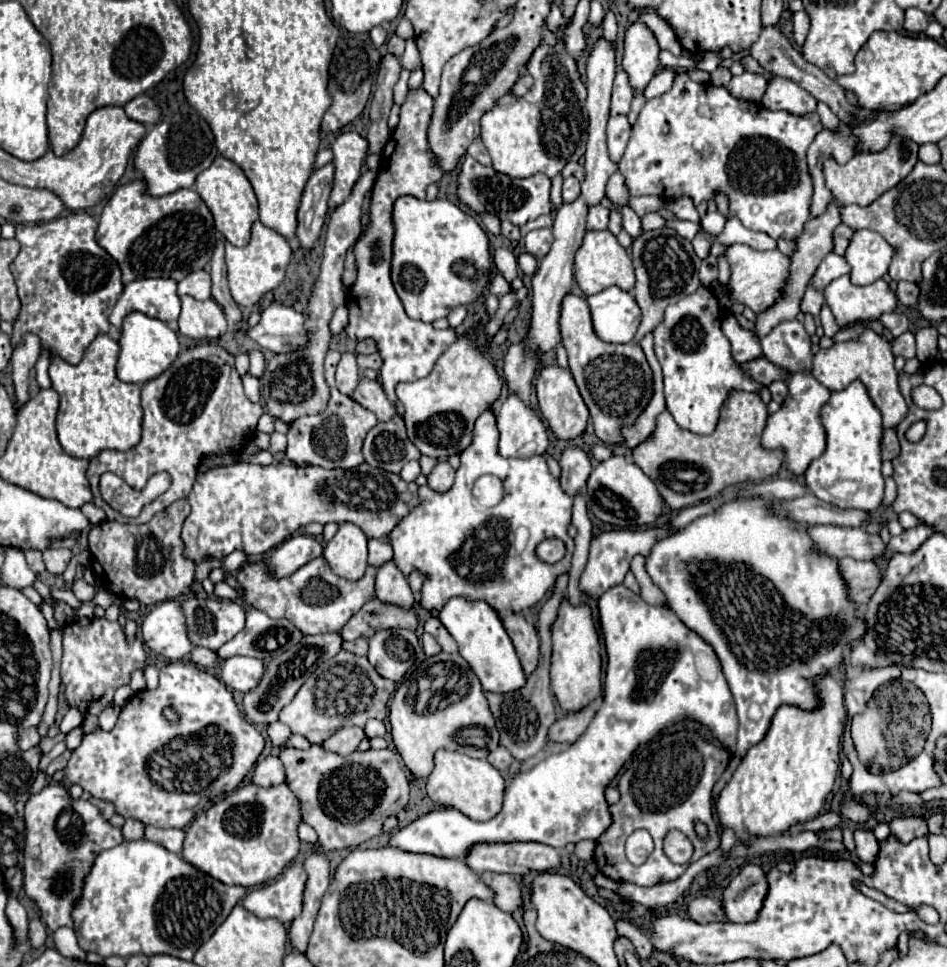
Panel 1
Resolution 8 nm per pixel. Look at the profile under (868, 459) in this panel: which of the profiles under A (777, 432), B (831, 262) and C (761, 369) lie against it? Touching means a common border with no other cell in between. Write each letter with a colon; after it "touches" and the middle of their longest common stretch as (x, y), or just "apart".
A: touches (824, 434)
B: apart
C: apart

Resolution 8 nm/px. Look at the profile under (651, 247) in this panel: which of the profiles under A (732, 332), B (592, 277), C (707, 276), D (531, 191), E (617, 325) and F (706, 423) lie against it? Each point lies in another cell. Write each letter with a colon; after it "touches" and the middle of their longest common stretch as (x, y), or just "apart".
A: apart
B: touches (633, 271)
C: touches (698, 275)
D: apart
E: touches (640, 312)
F: touches (674, 303)

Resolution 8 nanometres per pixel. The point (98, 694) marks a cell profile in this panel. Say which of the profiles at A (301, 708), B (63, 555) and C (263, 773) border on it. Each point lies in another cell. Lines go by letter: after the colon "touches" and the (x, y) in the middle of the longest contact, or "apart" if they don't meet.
A: apart
B: apart
C: apart

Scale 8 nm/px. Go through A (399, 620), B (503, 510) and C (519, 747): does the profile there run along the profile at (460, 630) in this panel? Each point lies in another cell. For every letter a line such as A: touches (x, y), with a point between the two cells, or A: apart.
A: apart
B: touches (472, 600)
C: touches (507, 692)

